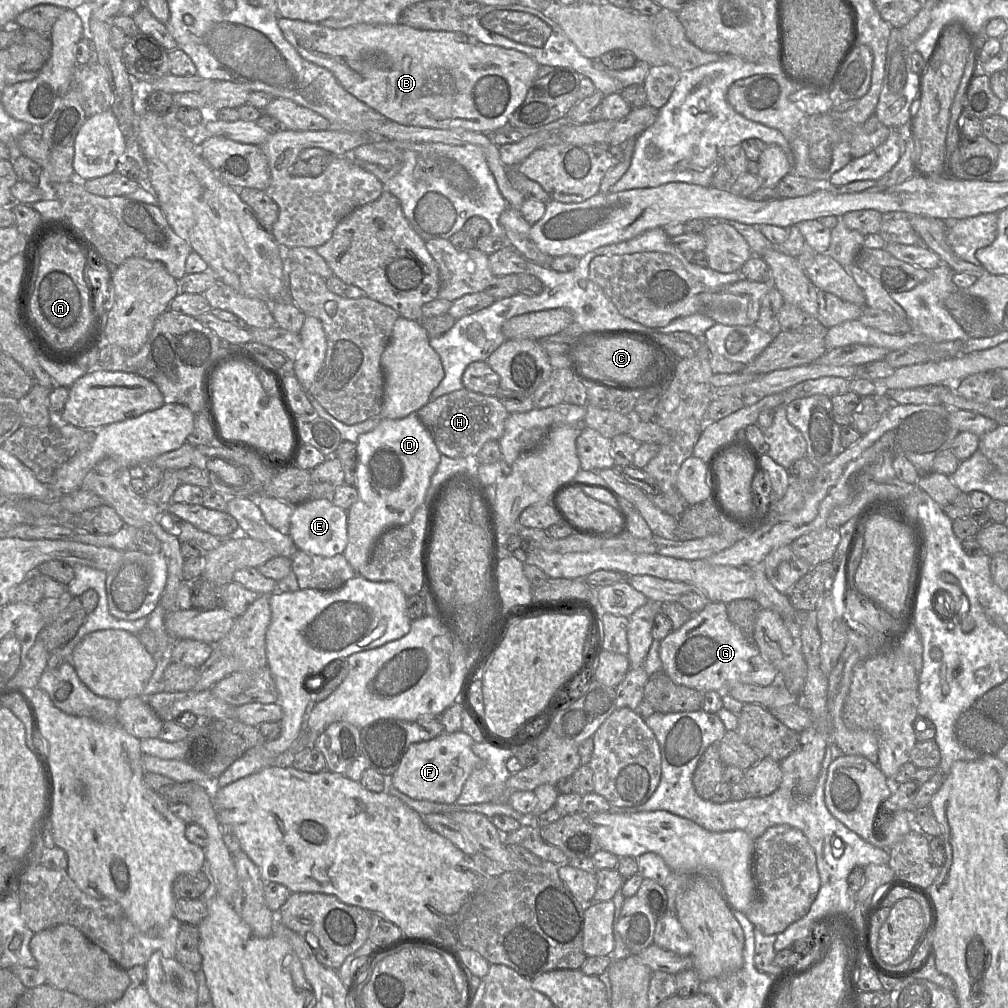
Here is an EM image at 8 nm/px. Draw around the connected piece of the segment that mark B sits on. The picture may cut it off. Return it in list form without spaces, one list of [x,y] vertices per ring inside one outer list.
[[[280,17],[277,24],[286,40],[304,59],[326,68],[350,94],[403,125],[491,134],[508,124],[509,117],[522,104],[529,87],[538,78],[539,64],[527,55],[483,43],[463,32],[419,30],[401,23],[360,23],[336,29],[285,17]]]

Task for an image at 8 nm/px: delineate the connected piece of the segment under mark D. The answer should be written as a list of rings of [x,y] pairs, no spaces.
[[[413,412],[400,419],[381,417],[373,430],[359,435],[357,456],[358,499],[347,511],[348,540],[343,555],[358,574],[378,538],[390,528],[408,524],[424,503],[441,453],[430,431]]]

